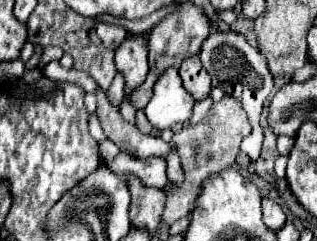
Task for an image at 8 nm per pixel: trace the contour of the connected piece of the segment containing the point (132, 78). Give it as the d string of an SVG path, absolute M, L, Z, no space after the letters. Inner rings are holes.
M130 36L116 50L116 68L124 76L124 90L130 94L142 86L148 74L148 48L142 36Z

